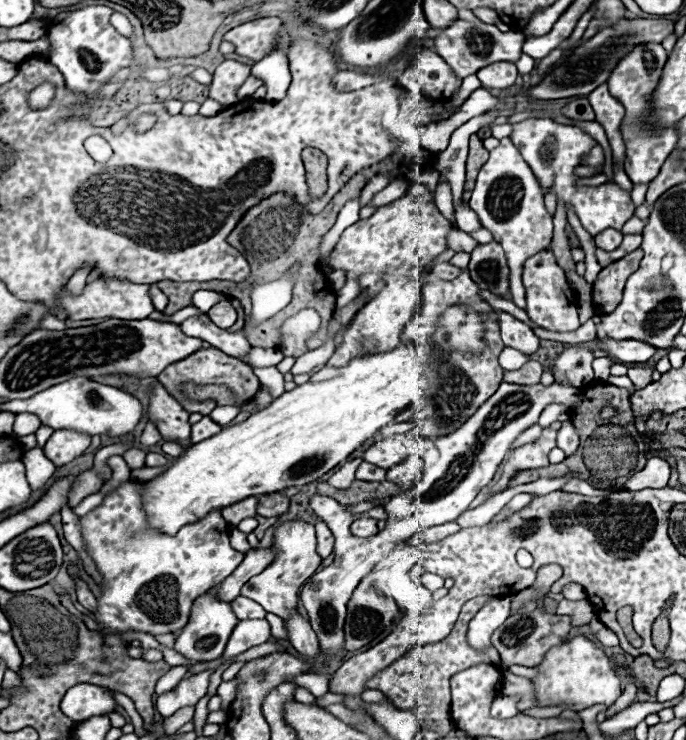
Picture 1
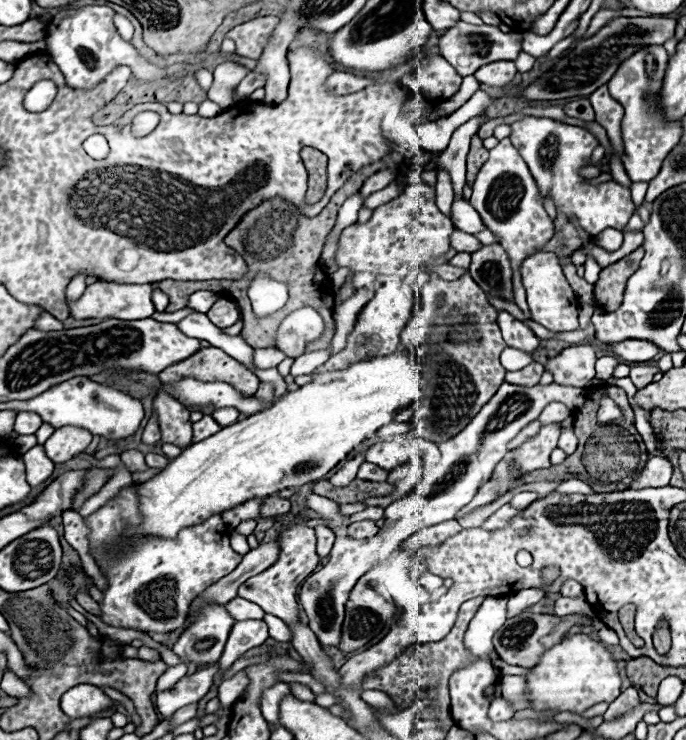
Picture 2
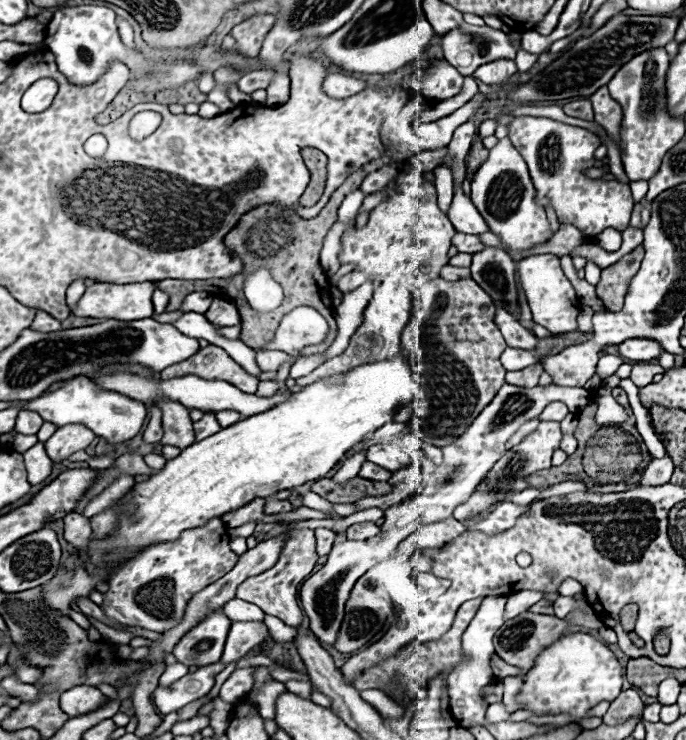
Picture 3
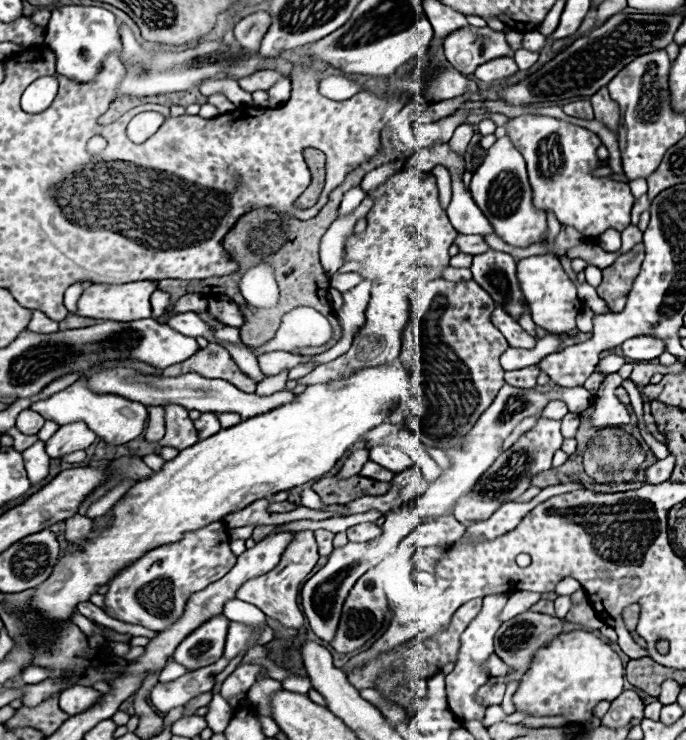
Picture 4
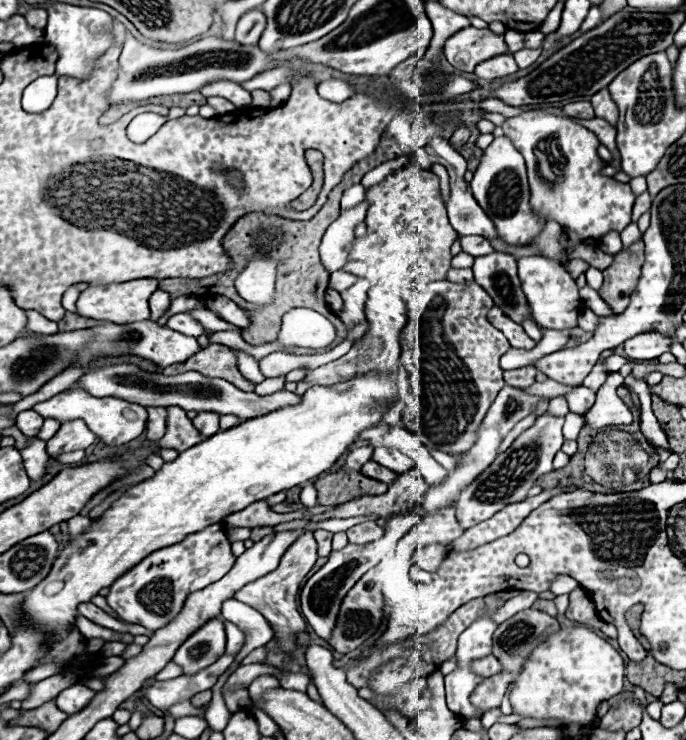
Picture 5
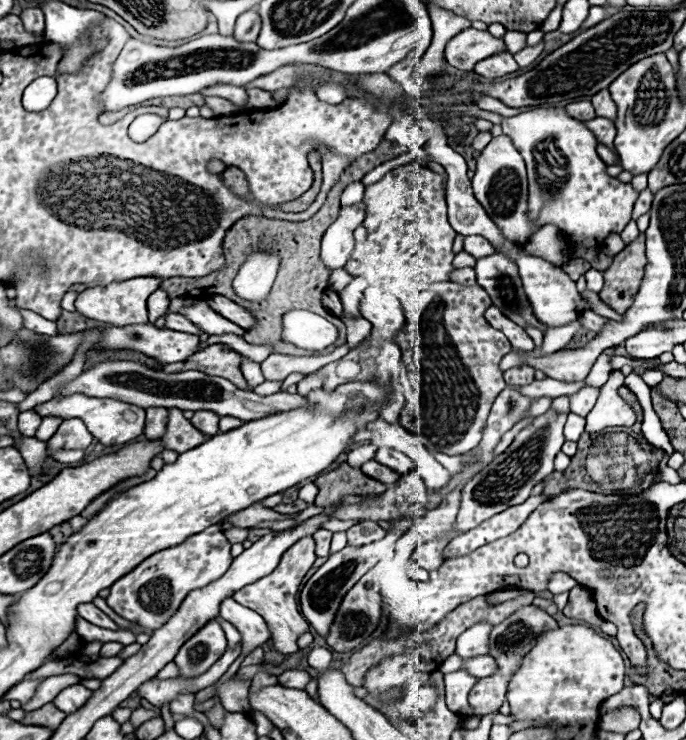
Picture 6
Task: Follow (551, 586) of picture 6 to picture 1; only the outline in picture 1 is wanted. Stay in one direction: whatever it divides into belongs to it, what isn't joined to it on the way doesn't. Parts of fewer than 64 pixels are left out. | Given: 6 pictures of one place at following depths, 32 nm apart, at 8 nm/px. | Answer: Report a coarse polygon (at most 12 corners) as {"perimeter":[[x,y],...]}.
{"perimeter":[[570,582],[562,590],[564,598],[582,600],[586,598],[584,588]]}

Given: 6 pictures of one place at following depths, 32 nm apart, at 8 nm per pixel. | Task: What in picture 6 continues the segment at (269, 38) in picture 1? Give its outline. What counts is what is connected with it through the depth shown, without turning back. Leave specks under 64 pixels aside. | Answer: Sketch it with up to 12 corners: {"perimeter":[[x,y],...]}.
{"perimeter":[[254,10],[238,16],[234,38],[256,42],[260,18]]}

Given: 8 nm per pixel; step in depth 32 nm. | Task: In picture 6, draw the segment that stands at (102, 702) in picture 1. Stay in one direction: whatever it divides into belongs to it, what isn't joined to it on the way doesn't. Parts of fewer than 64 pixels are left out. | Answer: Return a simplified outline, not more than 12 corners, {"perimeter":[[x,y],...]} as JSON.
{"perimeter":[[82,684],[64,688],[52,702],[70,714],[84,706],[92,690]]}

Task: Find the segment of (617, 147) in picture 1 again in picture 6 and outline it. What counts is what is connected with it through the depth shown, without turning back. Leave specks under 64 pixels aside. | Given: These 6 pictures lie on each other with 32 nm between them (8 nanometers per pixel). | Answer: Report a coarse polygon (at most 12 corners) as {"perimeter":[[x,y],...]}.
{"perimeter":[[608,90],[594,94],[596,116],[616,118],[616,104]]}

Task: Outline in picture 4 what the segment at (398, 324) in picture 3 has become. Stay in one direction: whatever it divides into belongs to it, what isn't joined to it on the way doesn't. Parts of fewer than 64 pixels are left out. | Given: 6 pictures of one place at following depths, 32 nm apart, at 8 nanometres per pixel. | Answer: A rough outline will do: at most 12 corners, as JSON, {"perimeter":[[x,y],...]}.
{"perimeter":[[372,288],[366,324],[344,356],[300,384],[392,364],[408,324],[404,294]]}

